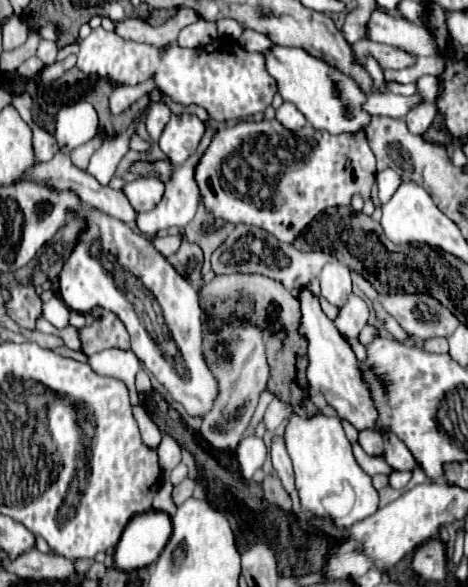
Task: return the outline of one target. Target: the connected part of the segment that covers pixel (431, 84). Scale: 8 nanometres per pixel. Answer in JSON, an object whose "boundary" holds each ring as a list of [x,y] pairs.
{"boundary":[[[425,75],[425,77],[421,77],[419,79],[421,83],[425,83],[425,85],[419,85],[419,89],[417,89],[417,93],[421,95],[421,97],[425,97],[427,101],[427,105],[433,105],[435,103],[435,99],[437,99],[437,95],[439,95],[439,85],[437,85],[437,79],[435,77],[431,77],[431,75]]]}

